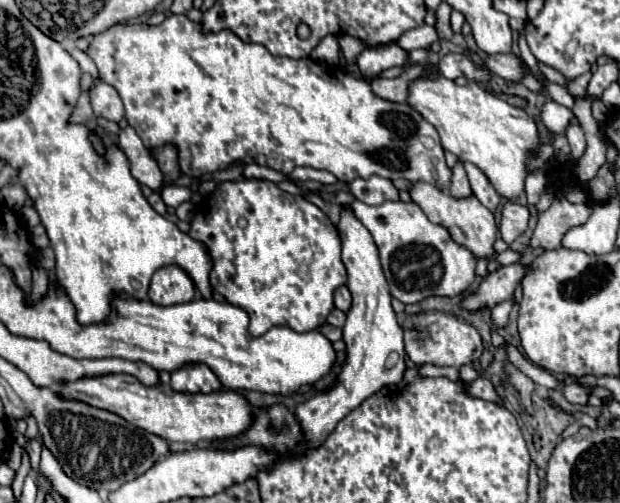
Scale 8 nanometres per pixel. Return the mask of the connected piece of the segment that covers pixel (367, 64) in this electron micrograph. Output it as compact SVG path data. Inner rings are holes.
M397 43L379 45L379 47L367 47L357 57L357 67L365 79L375 79L381 75L381 71L391 67L403 67L409 61L409 53L401 49Z

